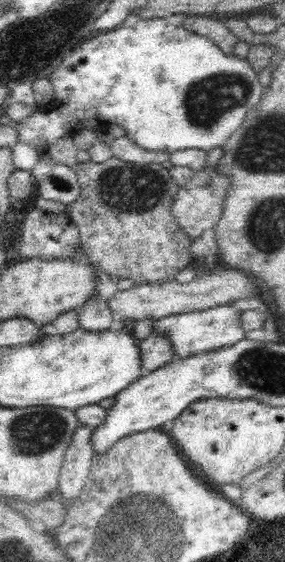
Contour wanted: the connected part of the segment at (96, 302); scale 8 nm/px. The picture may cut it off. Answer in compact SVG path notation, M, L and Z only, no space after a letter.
M96 290L88 301L78 309L79 328L89 333L100 333L100 330L110 329L114 323L112 308L108 306L108 300Z

